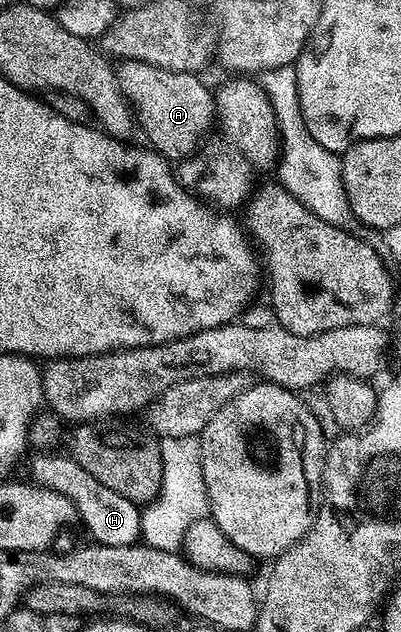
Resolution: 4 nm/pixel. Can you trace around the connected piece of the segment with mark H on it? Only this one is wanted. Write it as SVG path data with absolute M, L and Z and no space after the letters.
M41 455L33 465L32 477L47 489L65 495L75 505L78 520L83 521L90 537L96 544L123 547L136 544L142 536L142 510L135 502L118 495L105 484L98 482L92 473L81 467L69 455Z

